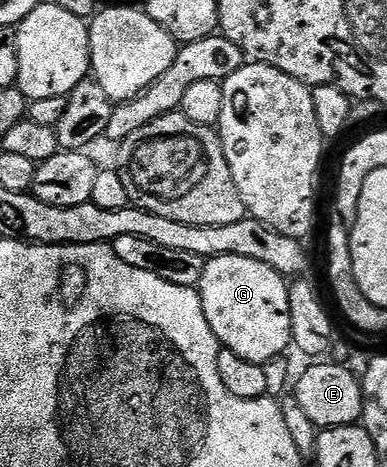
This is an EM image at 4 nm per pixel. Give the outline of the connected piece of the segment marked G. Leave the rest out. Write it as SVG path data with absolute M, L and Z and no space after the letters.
M220 255L209 258L204 267L204 275L196 288L202 300L204 315L208 319L208 327L212 327L221 348L236 351L240 359L248 359L248 363L257 365L265 365L267 361L277 361L285 354L282 352L286 348L288 350L291 348L292 319L288 307L290 285L287 278L272 267L268 267L268 263L260 263L244 255Z

